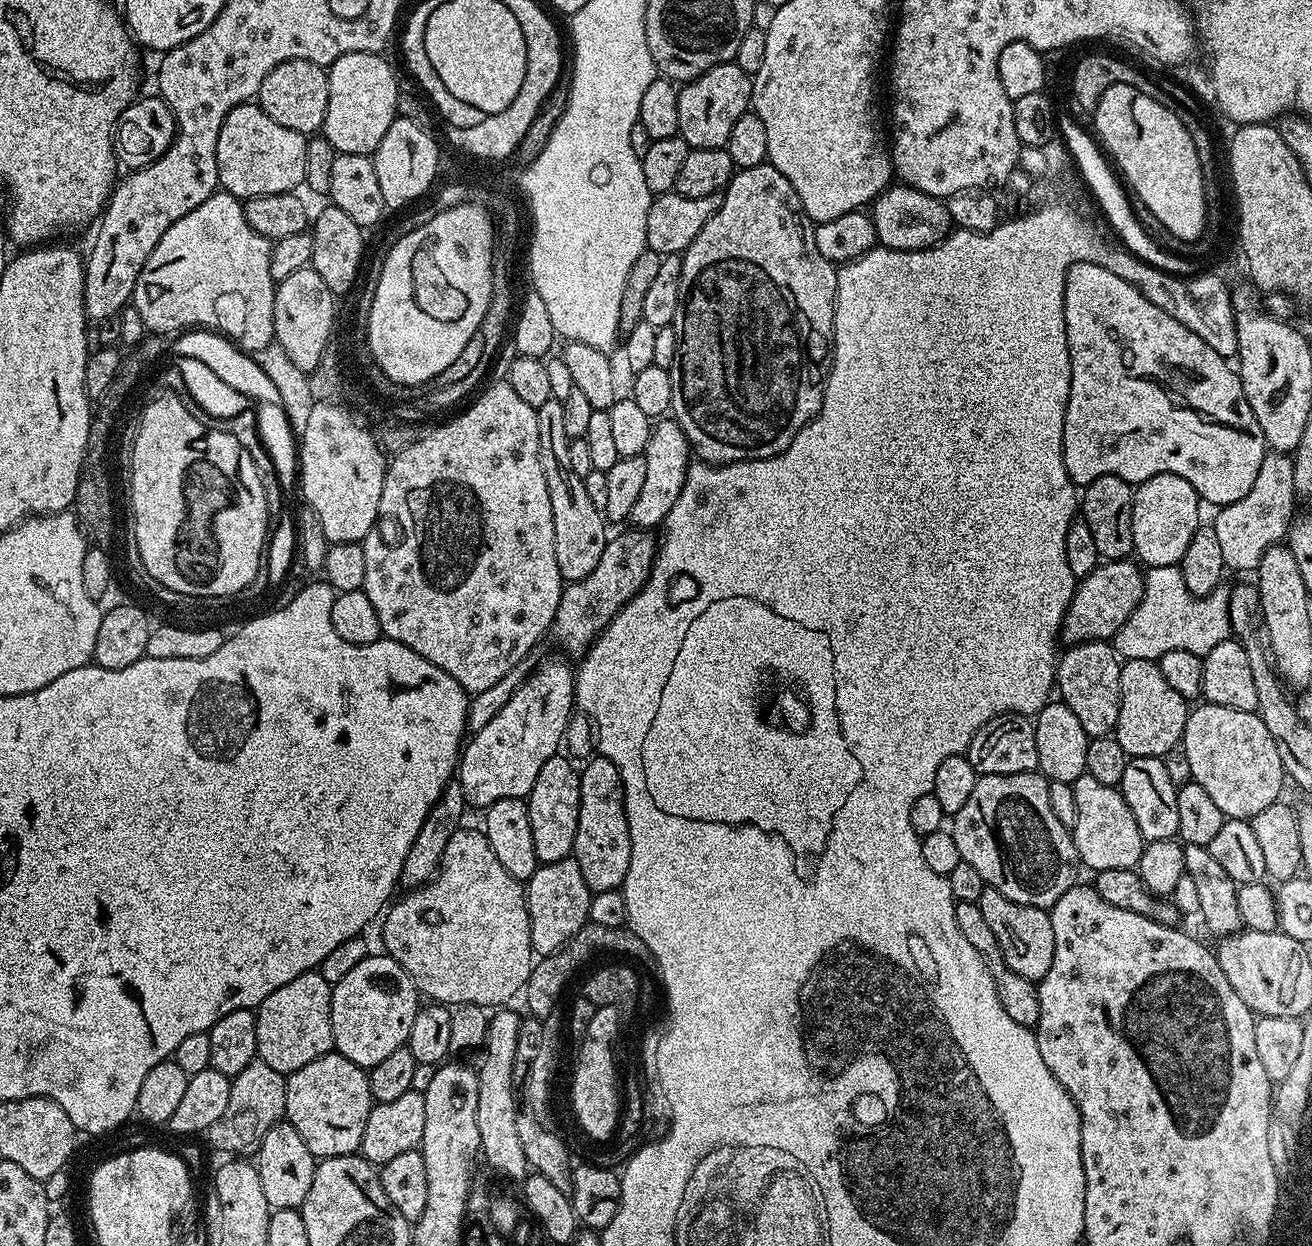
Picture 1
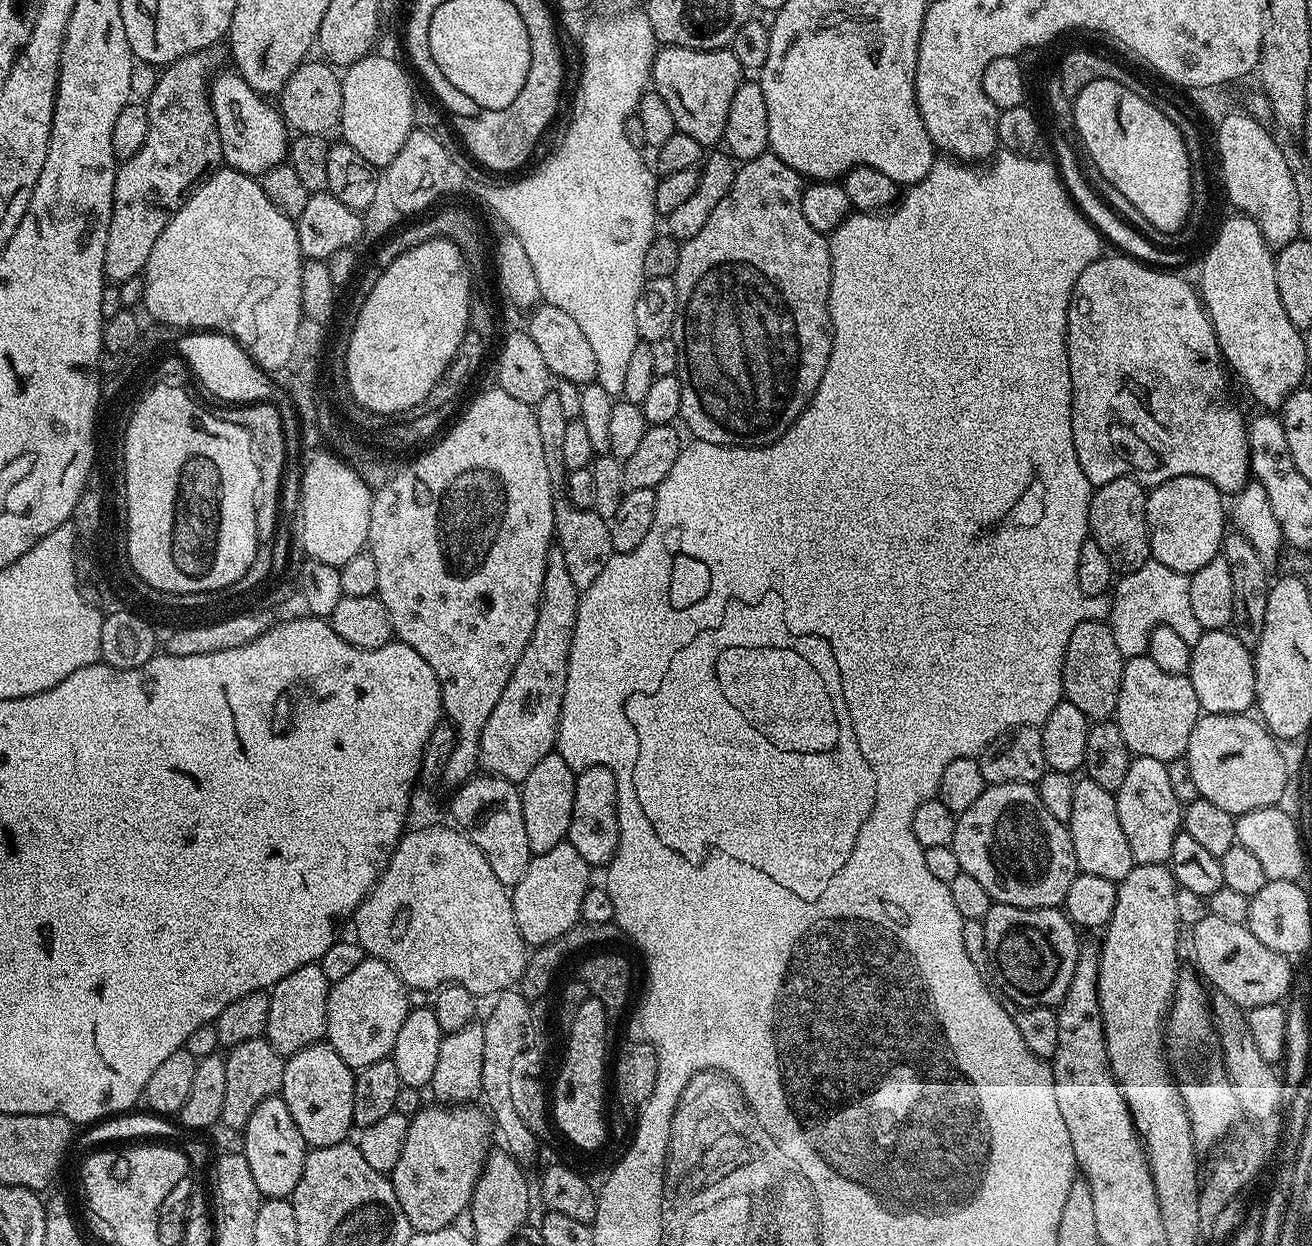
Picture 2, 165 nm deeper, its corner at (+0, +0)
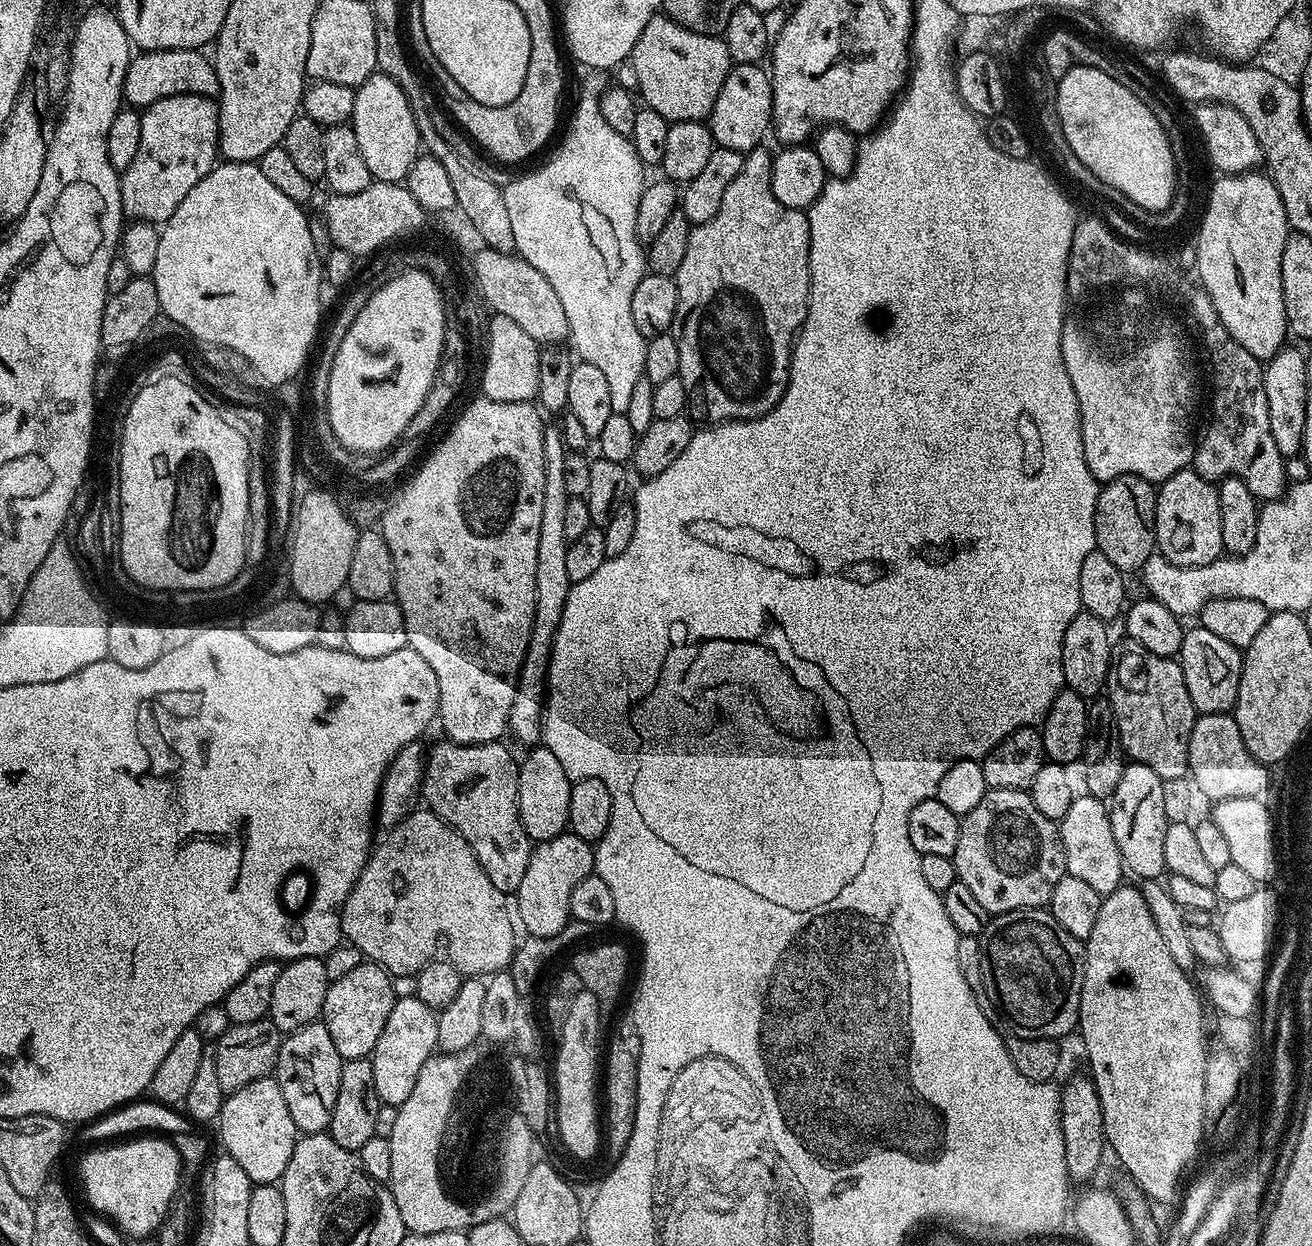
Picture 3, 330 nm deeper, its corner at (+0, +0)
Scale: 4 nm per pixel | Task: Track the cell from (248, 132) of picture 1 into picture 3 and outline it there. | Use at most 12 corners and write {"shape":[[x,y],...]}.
{"shape":[[194,48],[133,55],[124,104],[220,95],[216,65]]}

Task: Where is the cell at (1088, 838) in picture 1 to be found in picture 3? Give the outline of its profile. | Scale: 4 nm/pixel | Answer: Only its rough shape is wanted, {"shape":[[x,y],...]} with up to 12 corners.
{"shape":[[1077,794],[1058,822],[1067,875],[1102,898],[1126,876],[1105,801]]}

